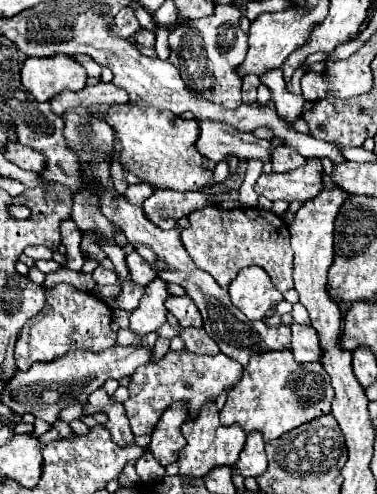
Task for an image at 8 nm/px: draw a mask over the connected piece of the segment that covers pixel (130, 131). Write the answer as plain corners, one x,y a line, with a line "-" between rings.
110,106
106,112
94,112
94,116
106,120
110,128
116,132
120,140
120,156
118,162
124,166
124,170
136,174
144,182
152,184
154,188
170,188
178,192
200,192
200,188
208,186
212,172
202,170
202,156
196,152
196,136
198,136
198,124
196,120
184,120
180,116
174,116
172,112
162,112
158,108
138,108
138,106

